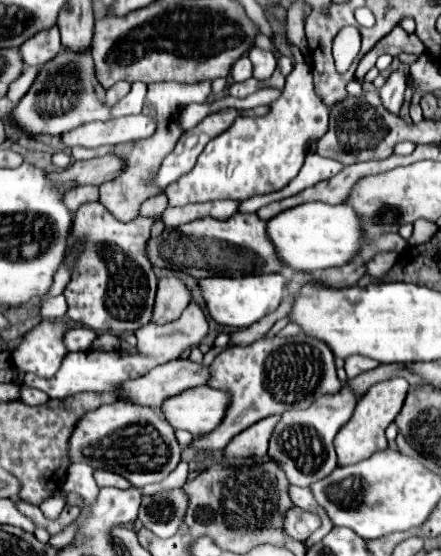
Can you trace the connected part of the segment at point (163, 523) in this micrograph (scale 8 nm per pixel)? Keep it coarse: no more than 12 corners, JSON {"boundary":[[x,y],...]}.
{"boundary":[[182,487],[142,495],[138,521],[172,537],[188,509]]}

